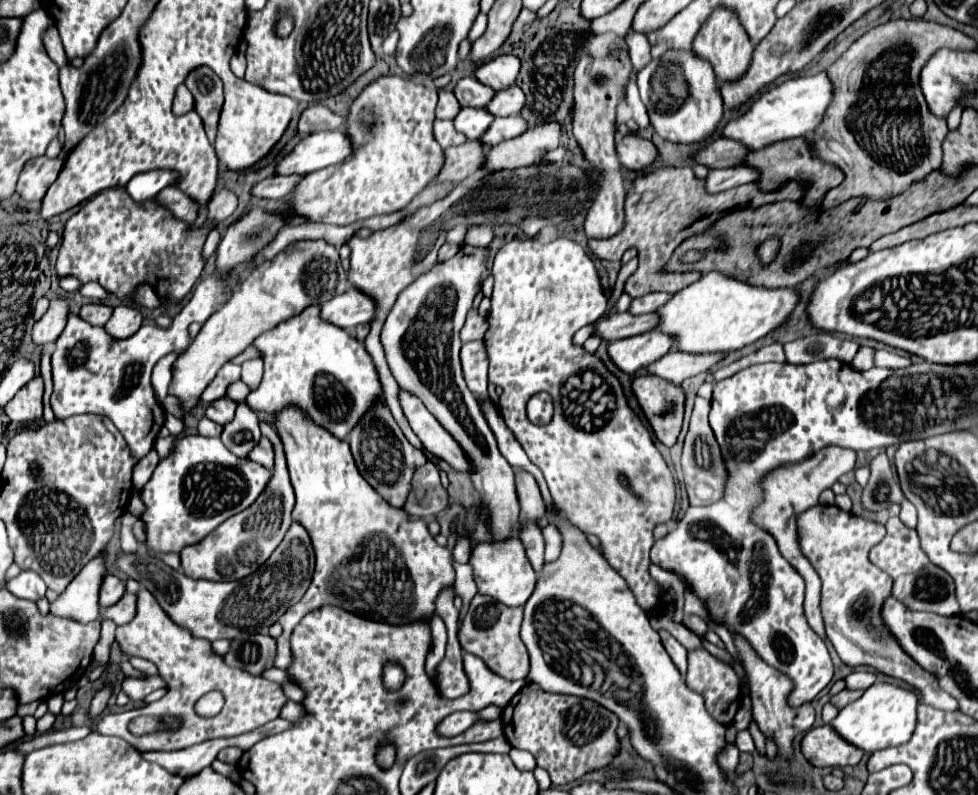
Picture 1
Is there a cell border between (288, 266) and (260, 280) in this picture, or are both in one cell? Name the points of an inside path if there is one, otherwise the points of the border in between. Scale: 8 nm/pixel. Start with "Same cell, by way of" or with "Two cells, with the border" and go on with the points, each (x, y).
Same cell, by way of (275, 273)

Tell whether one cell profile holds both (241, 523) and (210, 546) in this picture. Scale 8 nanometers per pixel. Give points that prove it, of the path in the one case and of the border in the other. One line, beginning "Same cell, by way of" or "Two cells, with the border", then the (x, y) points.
Same cell, by way of (223, 538)

